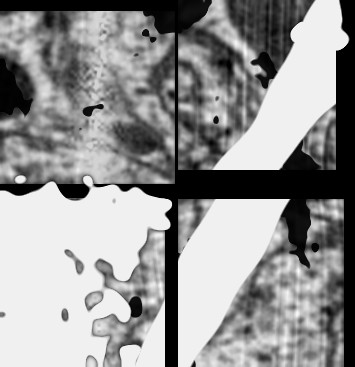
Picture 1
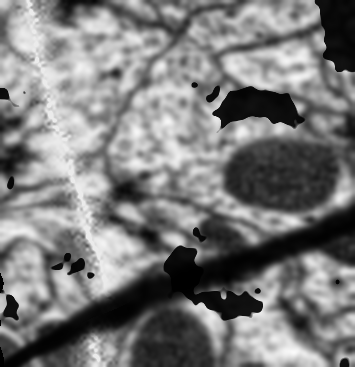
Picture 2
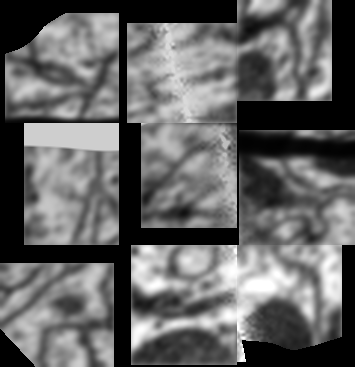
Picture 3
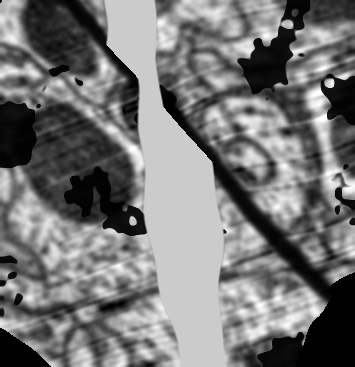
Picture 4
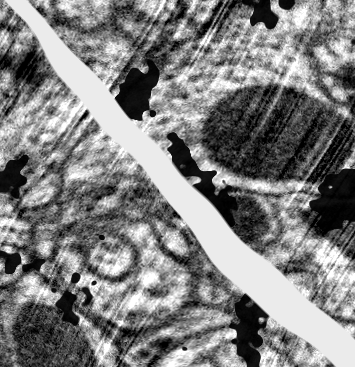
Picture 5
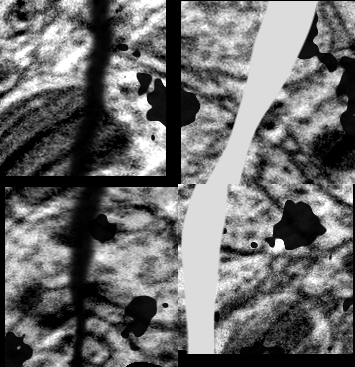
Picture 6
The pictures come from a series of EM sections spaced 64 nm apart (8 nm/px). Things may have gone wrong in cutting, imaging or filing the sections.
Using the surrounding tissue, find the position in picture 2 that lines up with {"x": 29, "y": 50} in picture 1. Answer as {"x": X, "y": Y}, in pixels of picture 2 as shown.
{"x": 319, "y": 273}

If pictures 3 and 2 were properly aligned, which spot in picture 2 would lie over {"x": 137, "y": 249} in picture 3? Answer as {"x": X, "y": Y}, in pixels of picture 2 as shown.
{"x": 112, "y": 232}

